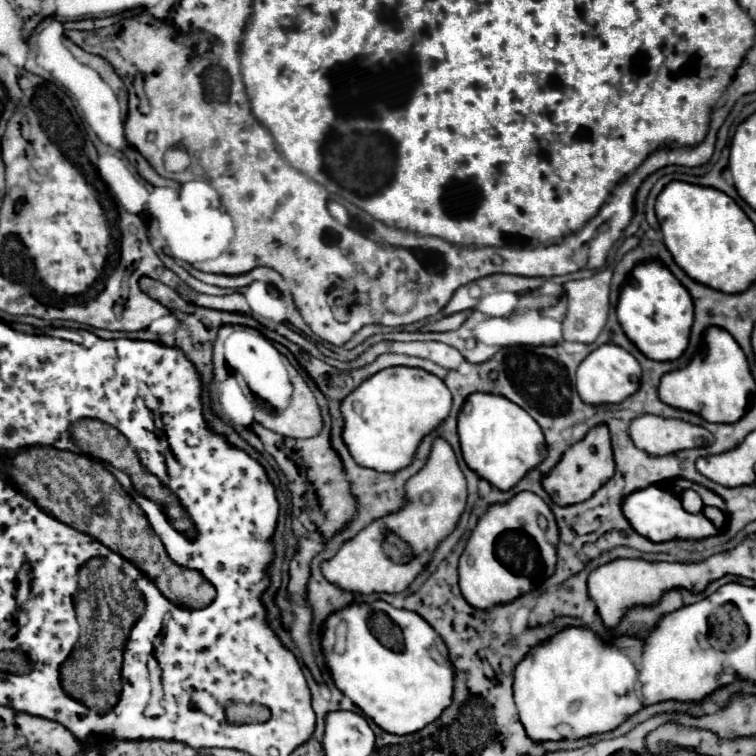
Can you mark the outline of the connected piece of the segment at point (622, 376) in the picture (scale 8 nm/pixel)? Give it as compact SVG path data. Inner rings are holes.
M602 344L596 350L592 350L578 366L576 378L578 378L578 394L588 404L618 404L630 394L634 394L640 386L640 364L638 360L620 348L618 344Z

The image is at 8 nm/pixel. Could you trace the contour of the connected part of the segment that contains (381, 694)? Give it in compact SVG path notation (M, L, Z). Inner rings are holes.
M376 600L372 604L348 604L346 608L328 614L320 626L320 632L324 662L330 670L336 688L346 698L350 698L362 710L362 714L368 716L382 730L390 734L412 734L416 730L422 730L426 724L434 722L442 714L442 710L450 706L454 692L454 674L452 664L448 662L448 648L444 646L436 630L432 630L432 626L416 612L394 608L384 600ZM372 612L384 612L400 628L402 640L382 644L368 624L368 616Z

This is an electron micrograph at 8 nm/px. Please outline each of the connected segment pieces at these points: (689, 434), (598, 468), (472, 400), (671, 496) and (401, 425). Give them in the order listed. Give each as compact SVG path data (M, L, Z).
M642 414L630 422L630 438L648 454L674 454L676 450L712 444L712 434L680 418Z
M598 424L592 430L588 430L588 434L582 440L568 446L558 464L550 470L550 474L542 478L542 486L556 504L568 506L588 500L608 478L612 478L612 474L614 474L614 458L612 458L608 426Z
M474 392L466 398L458 412L458 436L468 468L500 490L510 490L546 454L546 442L538 422L524 408L498 394Z
M674 478L674 482L668 480L668 482L662 482L662 484L652 484L648 488L642 488L642 490L636 490L636 492L628 494L622 500L622 512L628 518L628 522L632 524L632 528L638 534L644 534L646 538L652 538L652 542L666 542L666 540L674 540L674 538L700 540L700 538L706 538L706 536L714 536L716 528L704 514L688 514L682 508L680 494L686 488L692 488L694 492L698 492L698 496L702 498L702 502L706 506L716 506L716 508L726 512L724 500L718 494L714 494L712 490L708 490L708 488L704 488L704 486L696 484L696 482L684 480L684 478Z
M408 366L384 368L366 378L340 402L344 418L342 440L360 466L378 472L398 472L412 462L420 440L440 426L450 408L452 394L434 374Z

